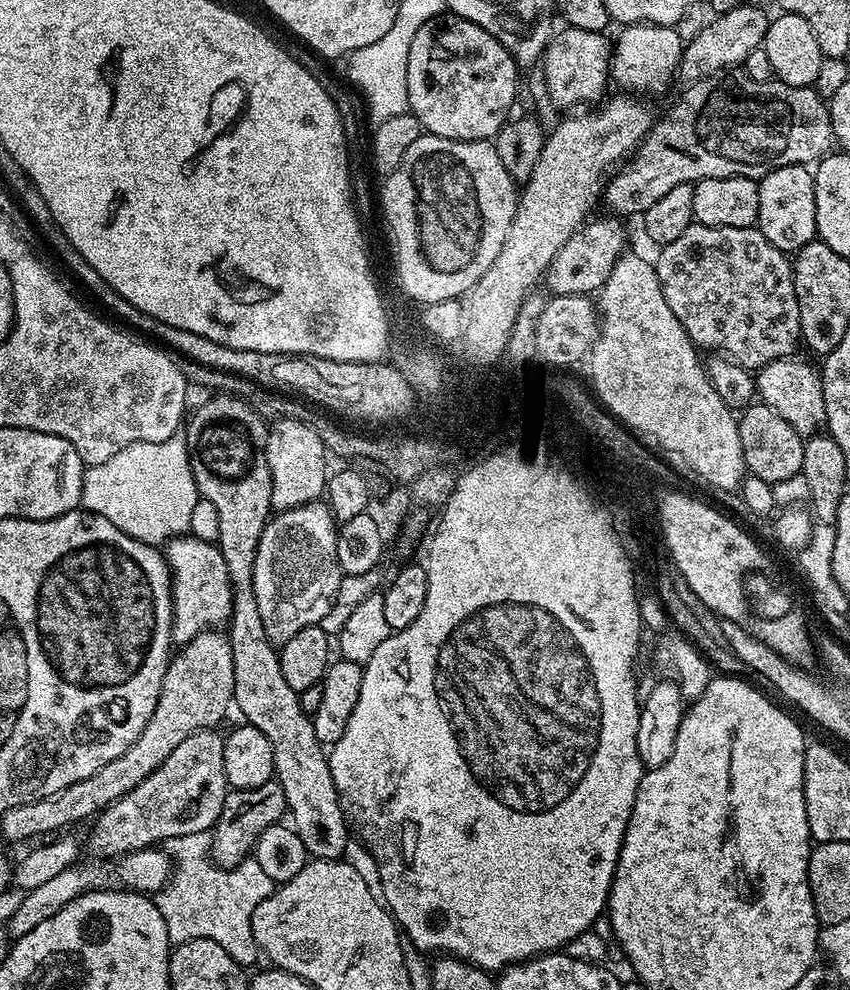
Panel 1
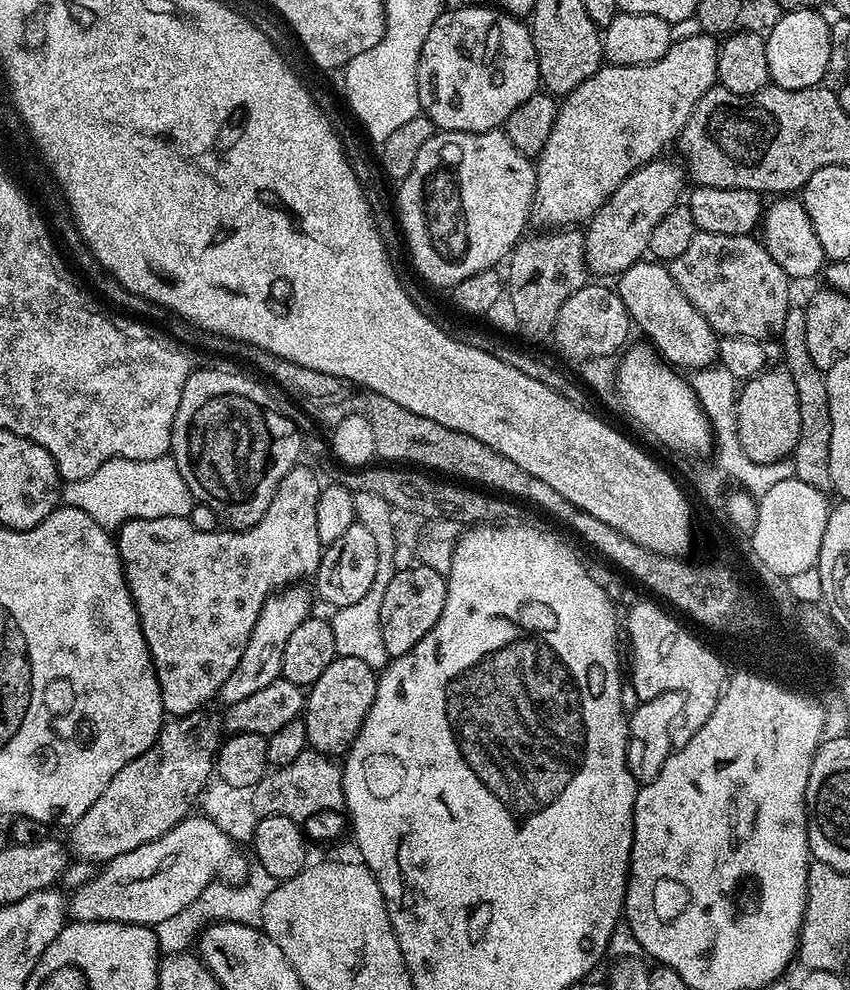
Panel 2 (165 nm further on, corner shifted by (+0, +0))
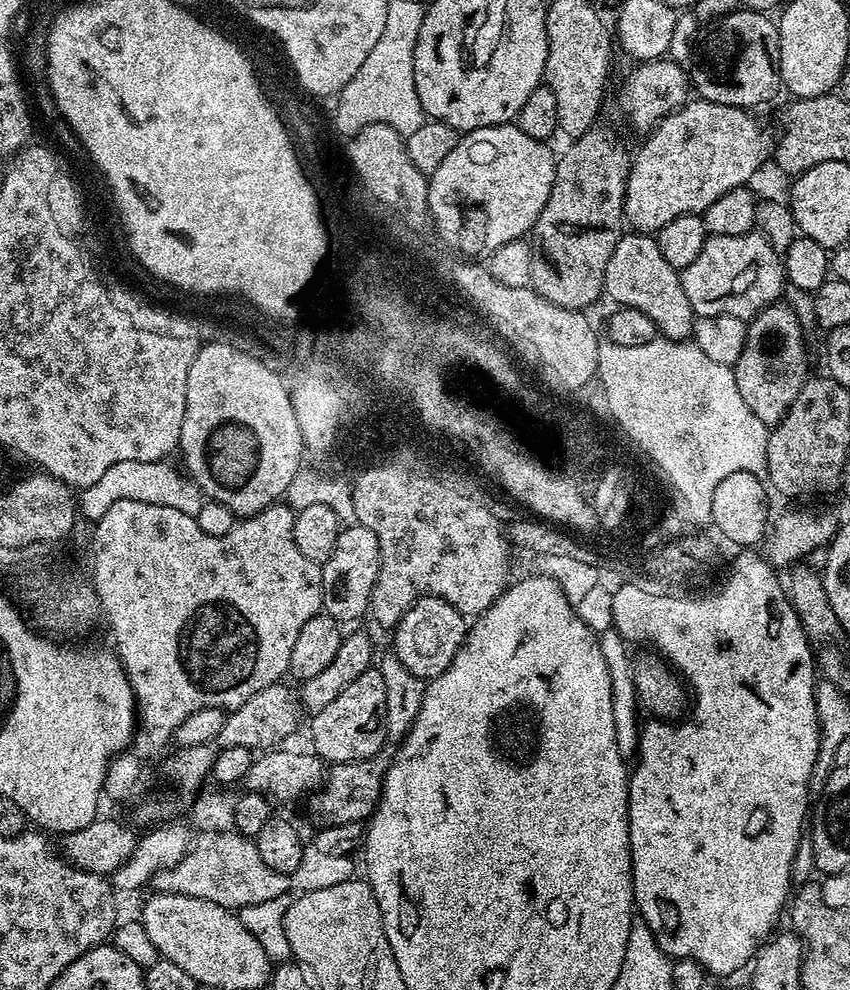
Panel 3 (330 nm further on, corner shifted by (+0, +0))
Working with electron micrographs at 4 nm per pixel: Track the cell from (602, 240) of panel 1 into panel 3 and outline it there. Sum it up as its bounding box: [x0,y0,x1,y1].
[623,99,774,234]

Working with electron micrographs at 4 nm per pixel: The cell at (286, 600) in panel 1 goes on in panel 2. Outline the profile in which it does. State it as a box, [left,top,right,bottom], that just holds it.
[218,584,312,705]

